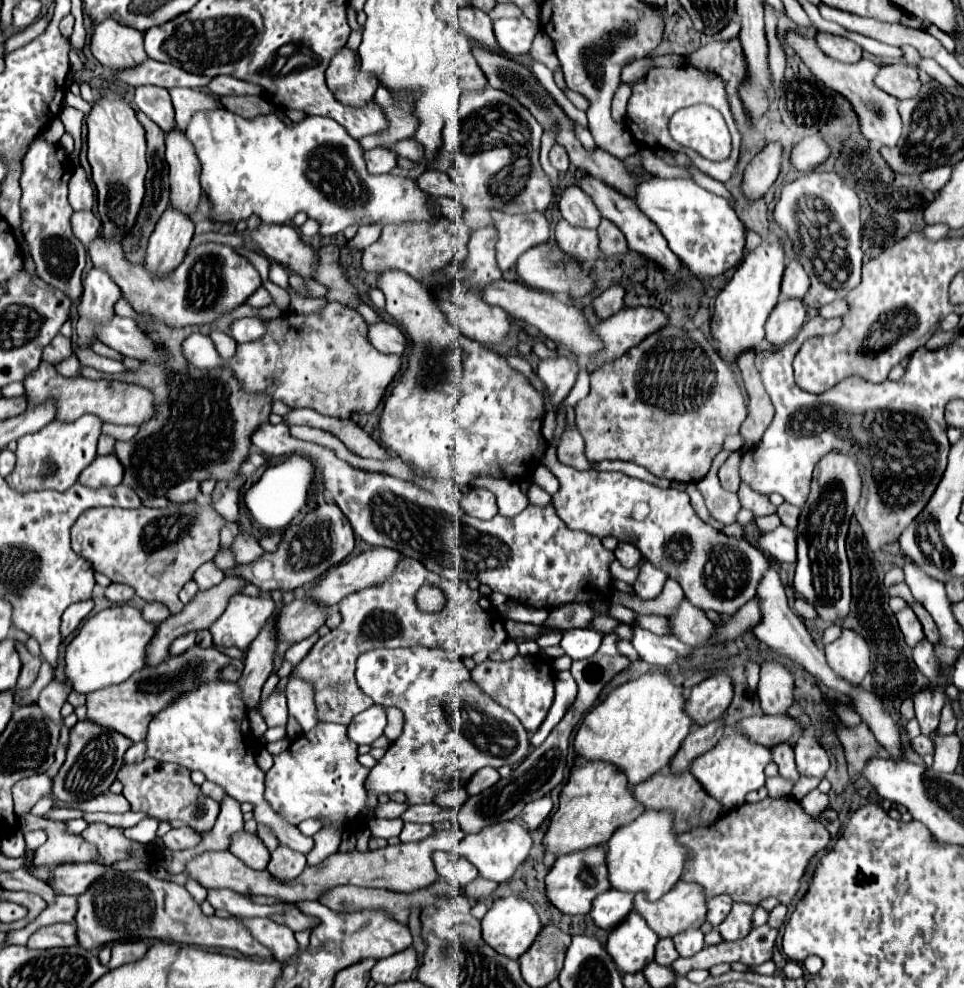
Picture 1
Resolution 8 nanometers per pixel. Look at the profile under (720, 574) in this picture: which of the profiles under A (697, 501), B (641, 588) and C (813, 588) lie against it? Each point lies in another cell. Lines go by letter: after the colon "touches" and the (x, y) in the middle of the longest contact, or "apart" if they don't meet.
A: touches (698, 515)
B: touches (657, 566)
C: apart

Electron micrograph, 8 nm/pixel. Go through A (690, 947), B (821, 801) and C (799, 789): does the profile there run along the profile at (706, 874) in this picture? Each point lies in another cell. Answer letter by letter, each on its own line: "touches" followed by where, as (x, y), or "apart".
A: apart
B: touches (807, 814)
C: touches (794, 798)

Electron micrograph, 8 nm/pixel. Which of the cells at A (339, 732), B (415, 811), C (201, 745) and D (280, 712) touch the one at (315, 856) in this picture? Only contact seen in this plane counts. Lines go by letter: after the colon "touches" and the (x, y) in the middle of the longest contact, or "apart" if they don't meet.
A: touches (332, 827)
B: apart
C: touches (312, 846)
D: apart

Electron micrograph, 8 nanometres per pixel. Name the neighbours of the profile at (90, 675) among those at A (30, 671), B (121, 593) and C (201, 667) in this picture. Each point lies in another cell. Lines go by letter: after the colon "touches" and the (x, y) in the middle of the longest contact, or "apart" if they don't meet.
A: apart
B: touches (120, 603)
C: touches (115, 684)

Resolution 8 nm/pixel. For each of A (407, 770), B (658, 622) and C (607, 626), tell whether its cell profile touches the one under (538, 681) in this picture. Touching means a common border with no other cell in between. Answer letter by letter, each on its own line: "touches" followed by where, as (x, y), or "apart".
A: touches (497, 702)
B: apart
C: apart

